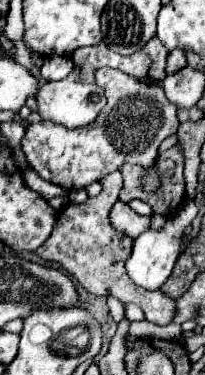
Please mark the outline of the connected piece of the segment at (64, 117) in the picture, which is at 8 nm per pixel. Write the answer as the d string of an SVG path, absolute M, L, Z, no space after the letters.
M97 44L97 46L89 46L89 48L77 48L77 52L71 54L71 60L75 64L73 72L59 80L59 82L47 82L39 88L37 92L37 104L39 104L39 114L43 120L51 120L55 124L61 124L65 128L81 128L91 124L101 108L105 106L105 94L103 90L95 84L95 70L101 67L119 68L131 76L145 76L149 70L149 56L145 58L145 54L137 52L129 56L122 56L112 50L109 50L105 44Z

